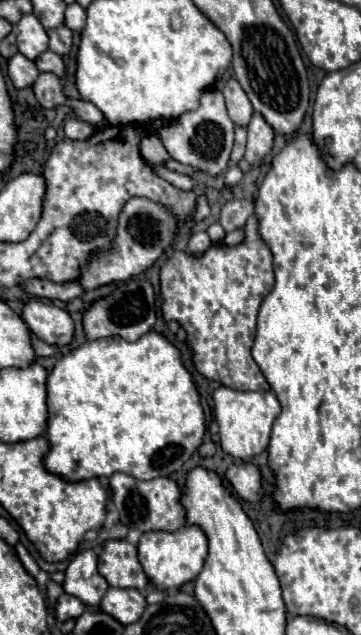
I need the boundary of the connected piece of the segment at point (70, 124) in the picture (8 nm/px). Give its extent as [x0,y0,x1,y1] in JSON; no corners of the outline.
[64,118,92,140]

